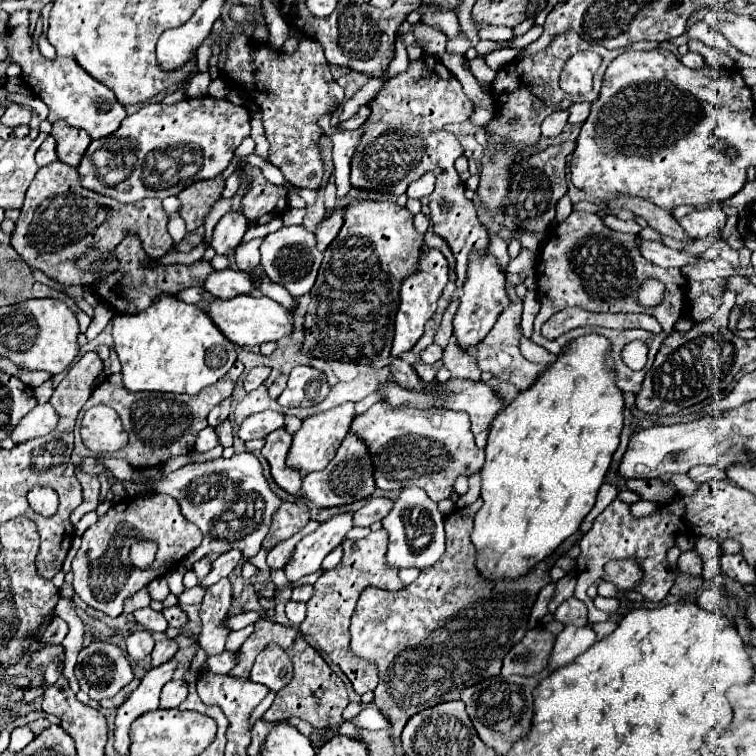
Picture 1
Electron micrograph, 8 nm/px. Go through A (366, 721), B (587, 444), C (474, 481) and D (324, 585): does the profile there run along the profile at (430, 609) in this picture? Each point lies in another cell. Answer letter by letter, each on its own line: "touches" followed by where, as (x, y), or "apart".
A: touches (384, 716)
B: touches (475, 554)
C: touches (468, 505)
D: touches (350, 623)

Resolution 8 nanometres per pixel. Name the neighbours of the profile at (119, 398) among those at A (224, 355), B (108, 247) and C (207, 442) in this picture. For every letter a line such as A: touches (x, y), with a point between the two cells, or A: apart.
A: touches (173, 392)
B: apart
C: touches (196, 436)

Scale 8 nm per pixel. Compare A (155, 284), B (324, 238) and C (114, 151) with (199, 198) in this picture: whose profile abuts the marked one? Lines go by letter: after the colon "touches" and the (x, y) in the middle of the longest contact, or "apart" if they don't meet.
A: apart
B: apart
C: touches (207, 178)

